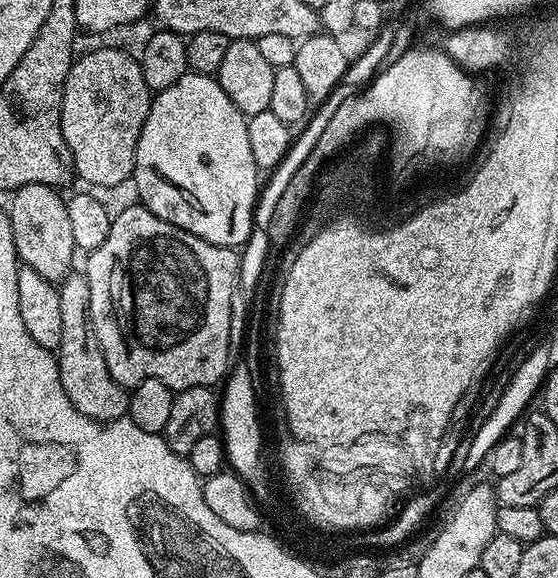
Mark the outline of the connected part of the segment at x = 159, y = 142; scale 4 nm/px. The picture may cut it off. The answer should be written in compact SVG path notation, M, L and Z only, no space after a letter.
M188 71L183 78L179 78L179 82L175 82L175 86L167 86L167 90L156 93L150 99L147 122L143 122L143 130L139 134L139 142L135 150L135 166L131 184L137 187L138 197L136 196L136 199L144 208L151 210L151 214L163 218L163 222L171 222L176 228L187 230L187 234L195 234L195 238L203 238L203 242L211 242L215 246L234 250L240 249L248 243L249 235L253 233L255 227L254 208L257 205L259 193L257 176L259 176L259 170L255 166L255 157L251 154L251 145L247 139L247 118L237 109L235 102L231 102L231 98L223 94L223 90L214 77L201 76L197 72Z

